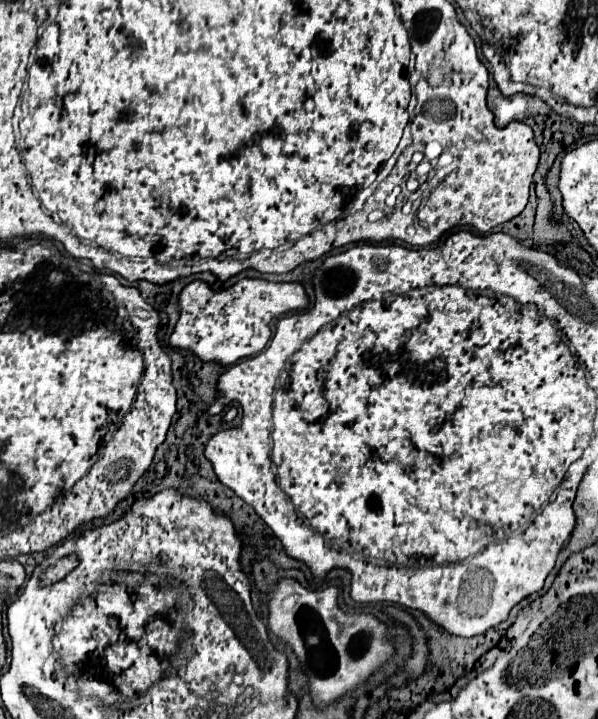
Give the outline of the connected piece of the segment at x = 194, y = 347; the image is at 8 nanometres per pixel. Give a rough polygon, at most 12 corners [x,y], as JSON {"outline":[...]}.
{"outline":[[243,278],[179,294],[171,346],[223,366],[263,350],[301,284]]}

